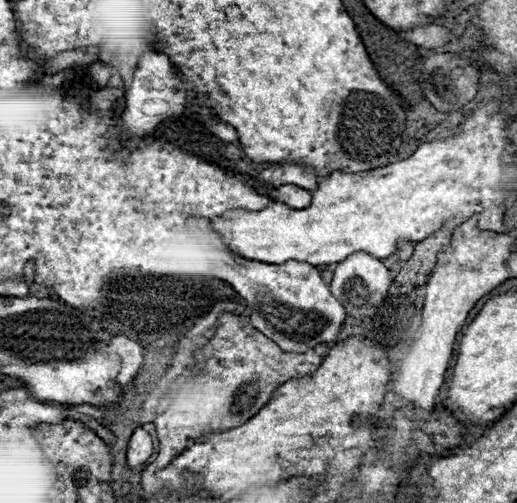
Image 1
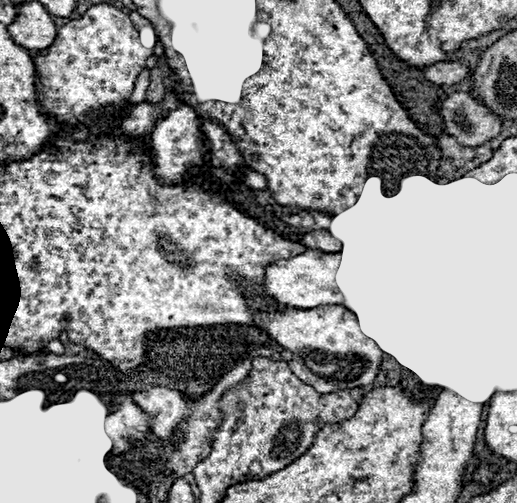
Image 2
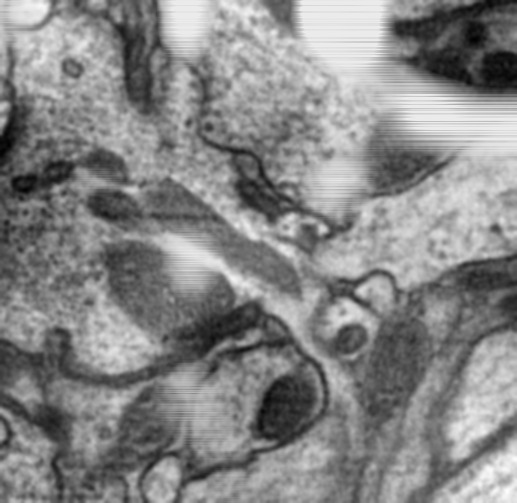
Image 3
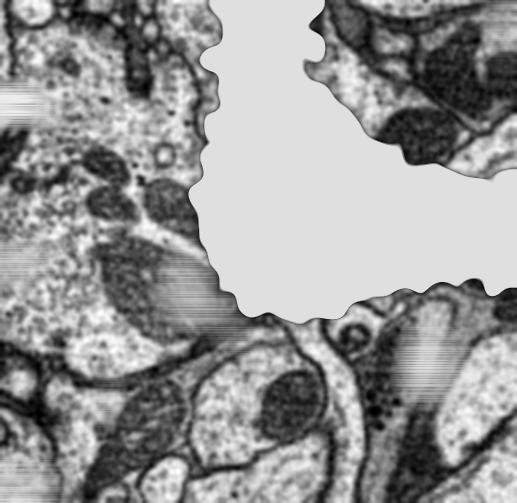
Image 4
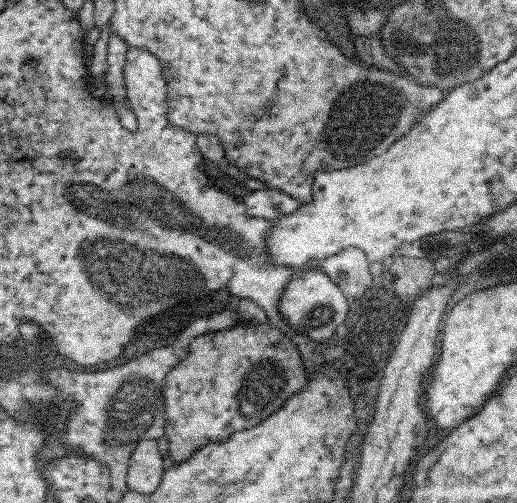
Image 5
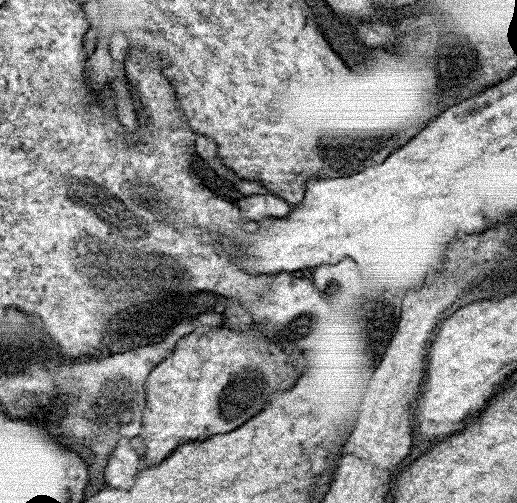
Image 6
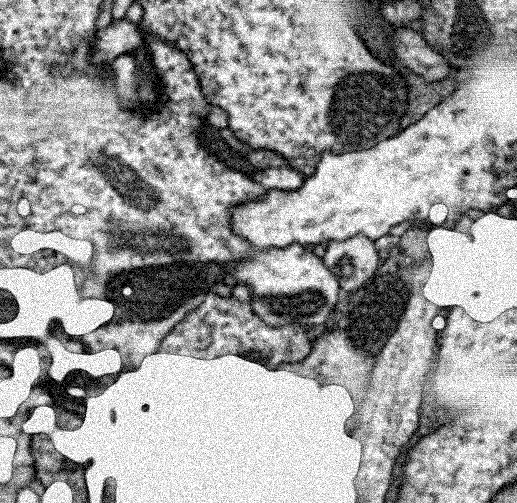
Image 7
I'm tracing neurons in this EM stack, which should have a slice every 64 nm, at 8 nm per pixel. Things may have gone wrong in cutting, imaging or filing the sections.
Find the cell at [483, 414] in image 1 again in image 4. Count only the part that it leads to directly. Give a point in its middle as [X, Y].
[505, 372]

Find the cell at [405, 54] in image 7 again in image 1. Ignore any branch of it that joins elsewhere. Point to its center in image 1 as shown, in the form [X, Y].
[449, 81]

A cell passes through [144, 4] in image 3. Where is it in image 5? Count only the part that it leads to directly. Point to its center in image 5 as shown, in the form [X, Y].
[104, 10]

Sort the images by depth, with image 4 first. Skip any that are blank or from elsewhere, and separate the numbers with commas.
4, 3, 5, 6, 7, 2, 1

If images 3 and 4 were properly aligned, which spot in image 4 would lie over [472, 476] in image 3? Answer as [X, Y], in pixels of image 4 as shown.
[472, 476]

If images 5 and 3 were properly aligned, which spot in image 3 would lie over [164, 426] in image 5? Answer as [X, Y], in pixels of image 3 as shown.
[184, 441]

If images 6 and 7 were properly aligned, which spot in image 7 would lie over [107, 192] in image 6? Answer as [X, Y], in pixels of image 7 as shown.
[120, 160]

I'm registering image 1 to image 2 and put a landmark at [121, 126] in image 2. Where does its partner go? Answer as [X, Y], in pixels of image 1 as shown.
[94, 73]

